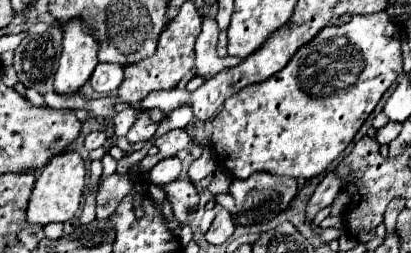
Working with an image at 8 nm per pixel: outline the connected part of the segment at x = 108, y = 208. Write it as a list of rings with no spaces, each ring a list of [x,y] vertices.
[[[110,174],[106,178],[102,178],[100,182],[100,188],[98,188],[98,214],[96,218],[100,220],[106,220],[116,208],[118,208],[118,202],[122,202],[122,198],[132,190],[132,182],[130,182],[130,176],[124,174]]]

